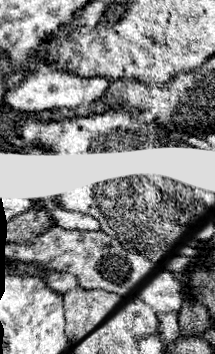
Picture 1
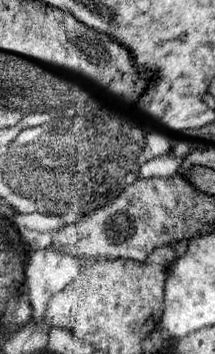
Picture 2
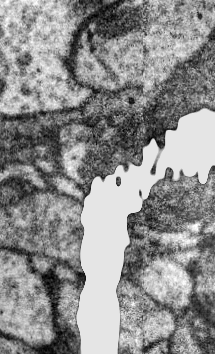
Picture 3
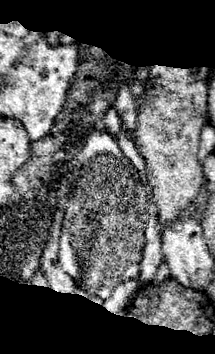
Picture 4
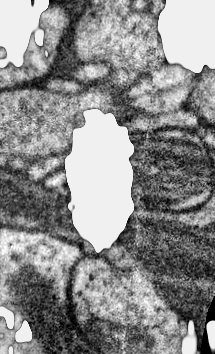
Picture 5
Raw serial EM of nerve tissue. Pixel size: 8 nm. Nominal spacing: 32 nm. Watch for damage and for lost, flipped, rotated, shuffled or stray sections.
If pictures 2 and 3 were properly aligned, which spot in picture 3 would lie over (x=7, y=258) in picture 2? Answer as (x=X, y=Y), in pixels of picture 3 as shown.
(x=213, y=273)

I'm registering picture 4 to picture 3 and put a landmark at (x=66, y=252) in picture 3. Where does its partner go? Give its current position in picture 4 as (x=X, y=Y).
(x=190, y=157)

